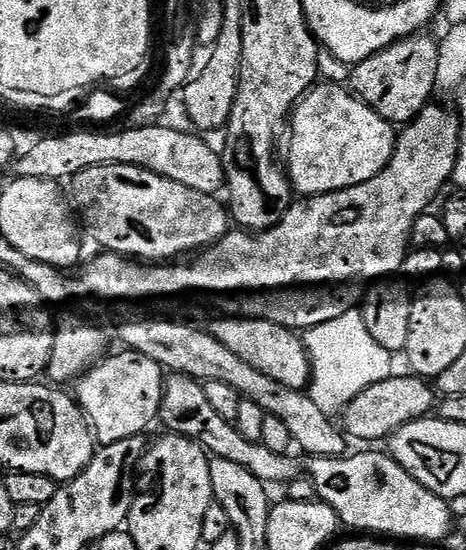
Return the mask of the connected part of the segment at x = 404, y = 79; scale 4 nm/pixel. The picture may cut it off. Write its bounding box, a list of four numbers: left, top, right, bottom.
[347,31,440,126]

